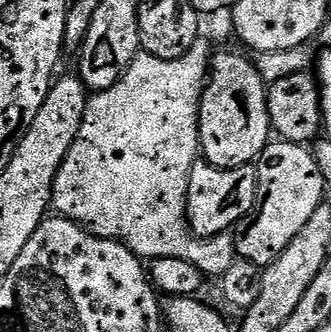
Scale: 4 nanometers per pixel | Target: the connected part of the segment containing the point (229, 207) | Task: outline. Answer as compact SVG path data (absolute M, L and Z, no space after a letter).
M197 160L188 181L188 225L197 238L212 238L231 231L236 223L254 208L256 199L256 167L249 164L223 170L209 162Z

